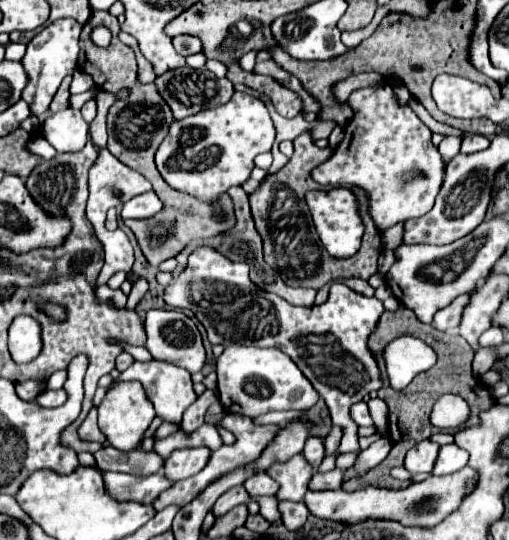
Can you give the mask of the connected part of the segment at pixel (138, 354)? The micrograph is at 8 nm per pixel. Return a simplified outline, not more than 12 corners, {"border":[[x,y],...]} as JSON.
{"border":[[114,339],[120,343],[123,350],[135,360],[149,361],[151,353],[144,346],[131,346]]}

